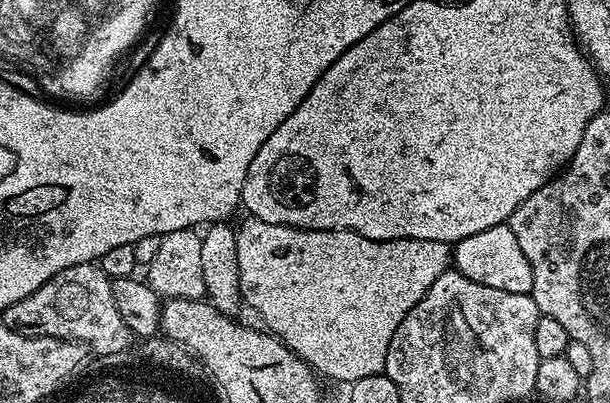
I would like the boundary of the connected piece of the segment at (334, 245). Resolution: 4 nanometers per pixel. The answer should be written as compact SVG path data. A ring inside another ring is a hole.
M246 216L245 222L236 230L238 241L239 273L241 275L241 296L246 306L253 308L265 320L264 328L273 336L281 338L287 348L293 350L302 361L309 364L322 378L352 383L355 379L364 379L366 375L385 372L387 347L395 335L397 325L403 323L407 311L427 295L431 283L439 279L451 265L451 245L447 241L431 239L395 239L394 241L372 241L355 231L346 229L297 229L293 225L272 225L258 217Z

